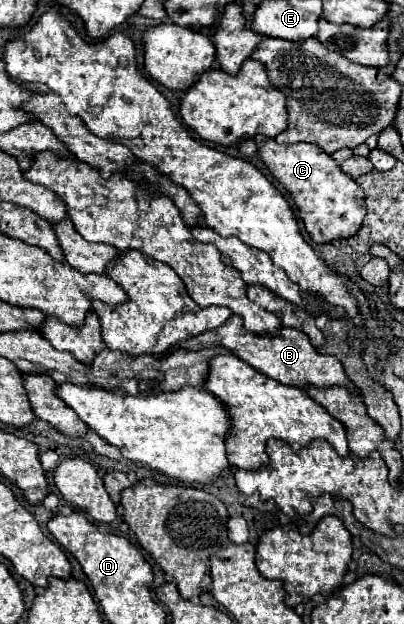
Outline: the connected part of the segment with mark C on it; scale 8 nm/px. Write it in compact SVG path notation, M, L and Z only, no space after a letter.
M256 136L254 142L256 142L258 154L260 154L262 162L266 164L266 168L270 170L270 174L294 198L294 202L300 210L304 228L316 244L350 238L360 230L362 220L366 216L364 190L350 176L346 176L340 170L340 166L334 162L332 156L328 156L320 148L316 148L312 144L304 144L304 142L284 146L268 136Z

